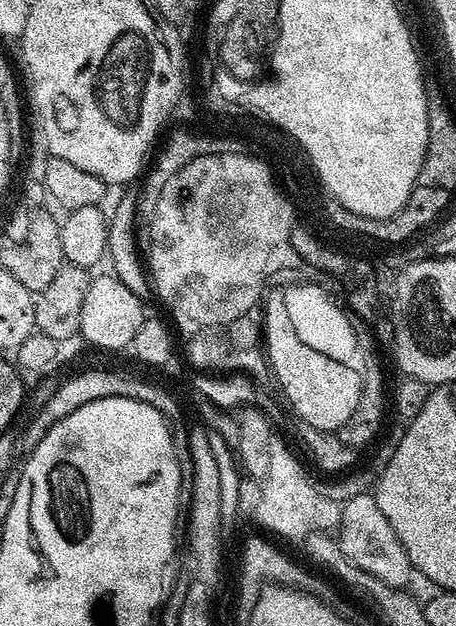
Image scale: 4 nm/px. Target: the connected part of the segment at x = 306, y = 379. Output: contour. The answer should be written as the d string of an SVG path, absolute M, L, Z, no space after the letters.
M268 293L263 308L263 328L265 335L265 353L270 373L279 381L283 394L295 414L312 430L335 432L341 428L353 413L353 408L361 393L362 380L358 372L349 368L347 363L330 359L322 355L297 336L286 311L282 293Z

